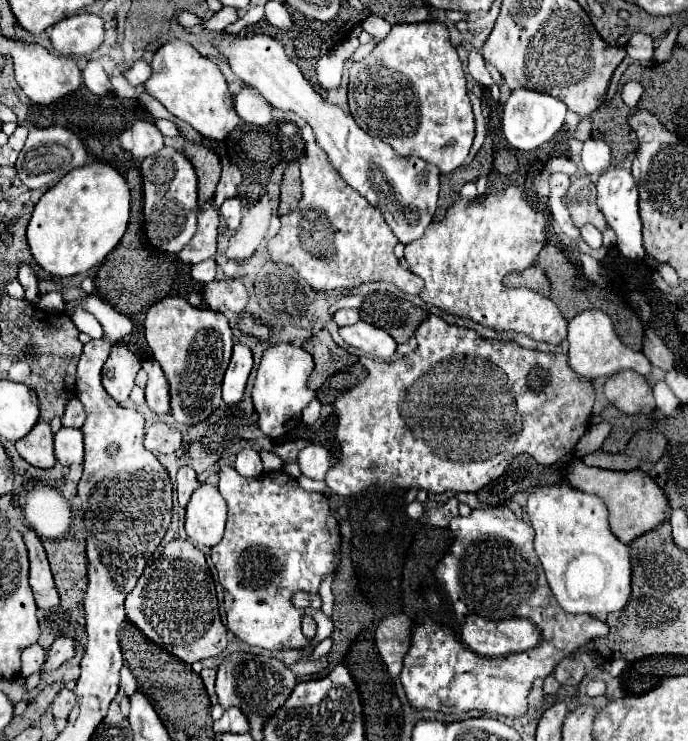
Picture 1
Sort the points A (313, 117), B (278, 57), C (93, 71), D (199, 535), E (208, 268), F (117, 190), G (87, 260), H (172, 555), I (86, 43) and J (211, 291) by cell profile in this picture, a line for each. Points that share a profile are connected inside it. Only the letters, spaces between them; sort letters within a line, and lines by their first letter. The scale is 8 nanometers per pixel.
A B
C
D
E
F G
H
I
J

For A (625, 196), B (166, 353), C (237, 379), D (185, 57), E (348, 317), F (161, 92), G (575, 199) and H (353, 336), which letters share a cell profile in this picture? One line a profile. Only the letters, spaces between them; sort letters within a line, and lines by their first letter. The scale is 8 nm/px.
A
B
C
D F
E
G
H

